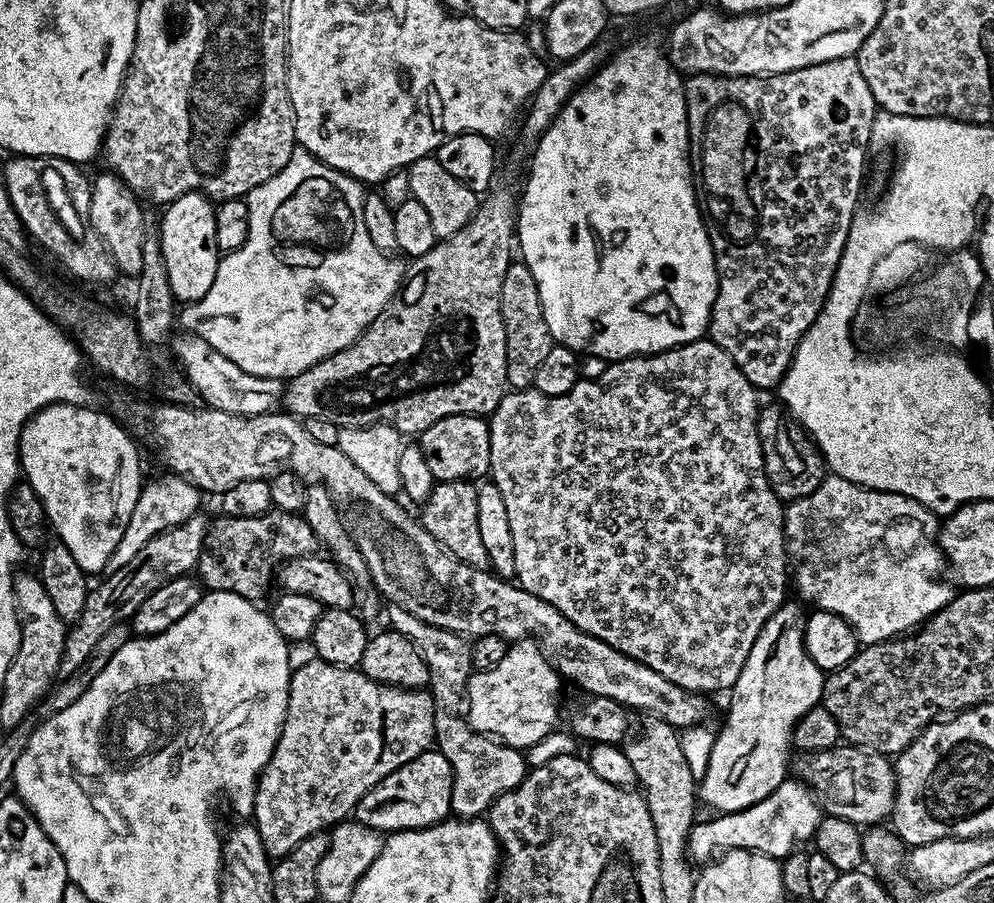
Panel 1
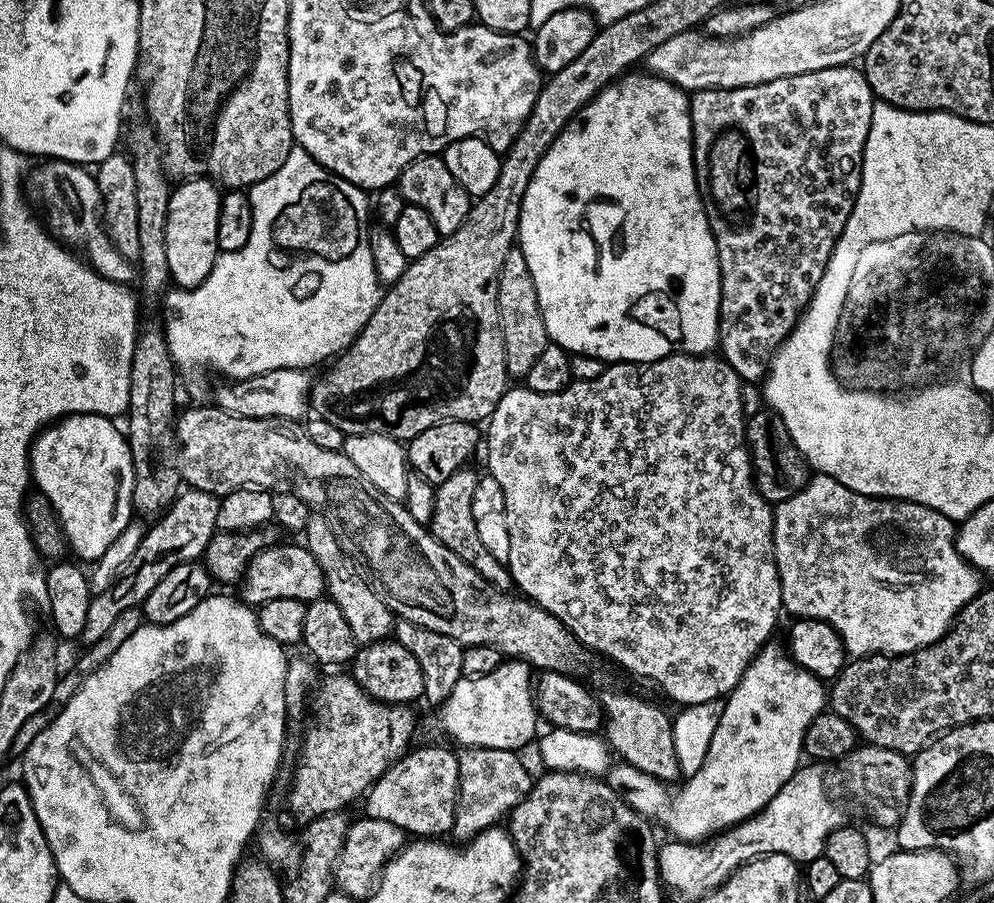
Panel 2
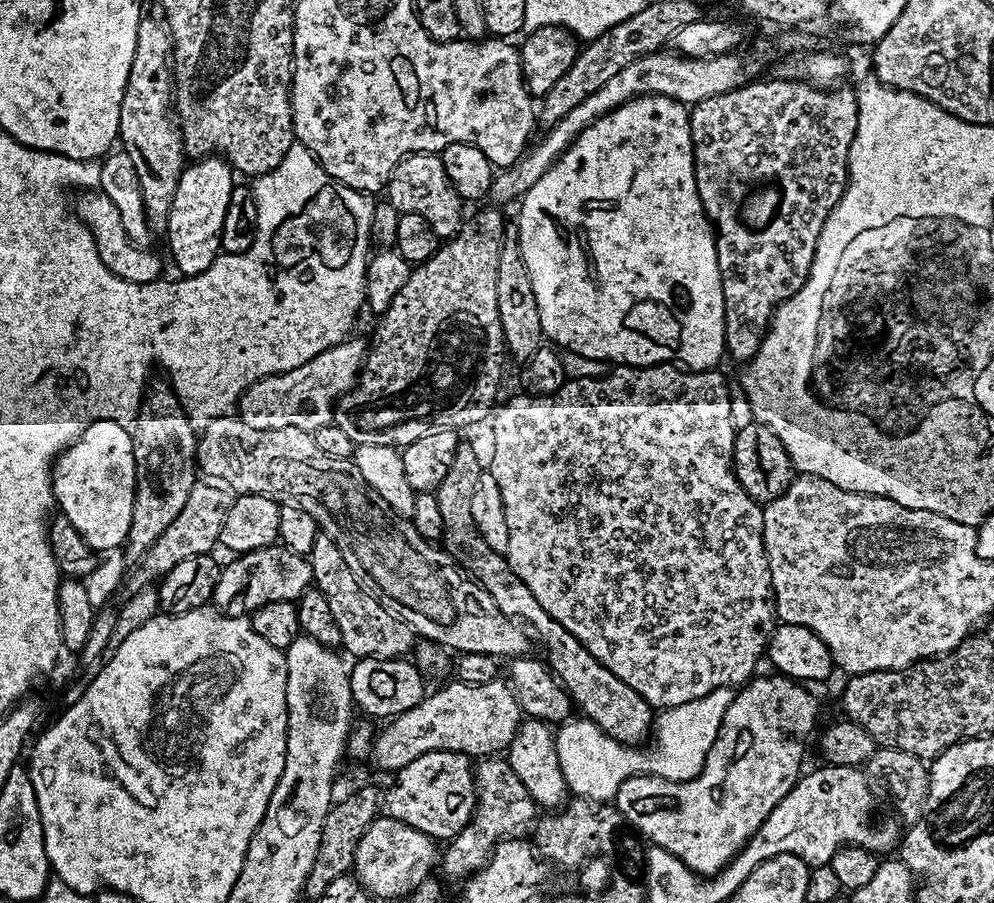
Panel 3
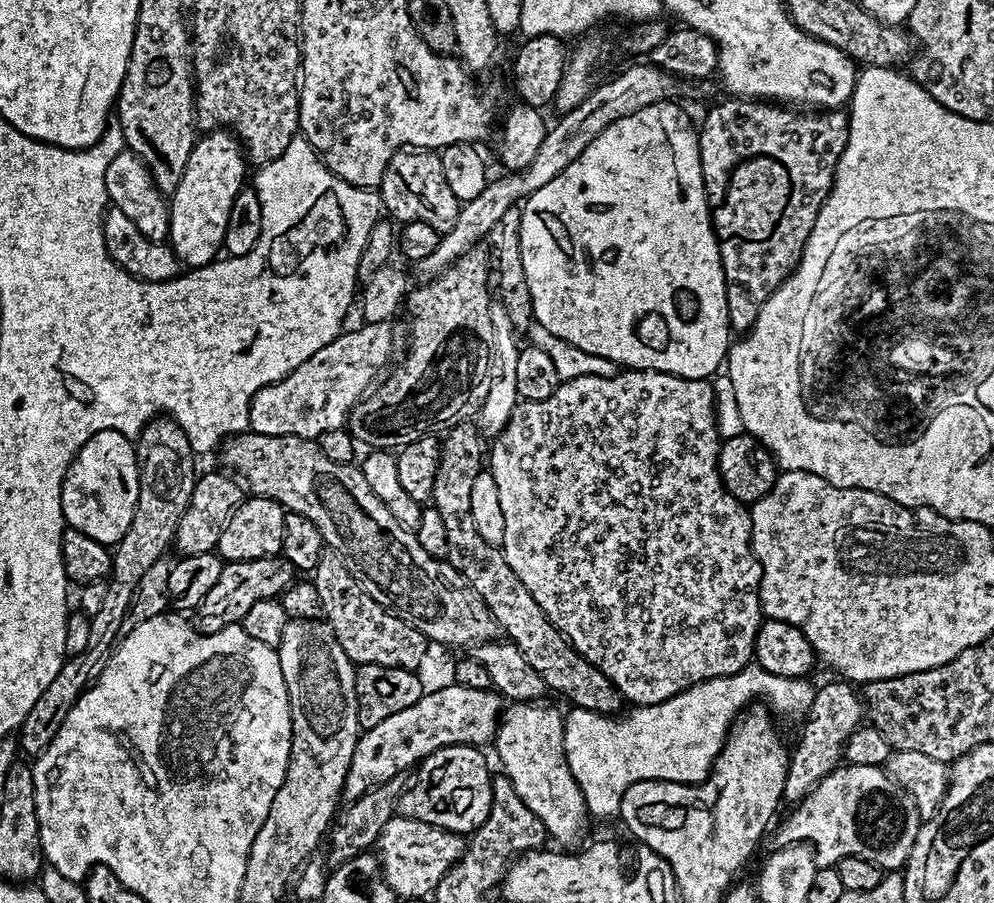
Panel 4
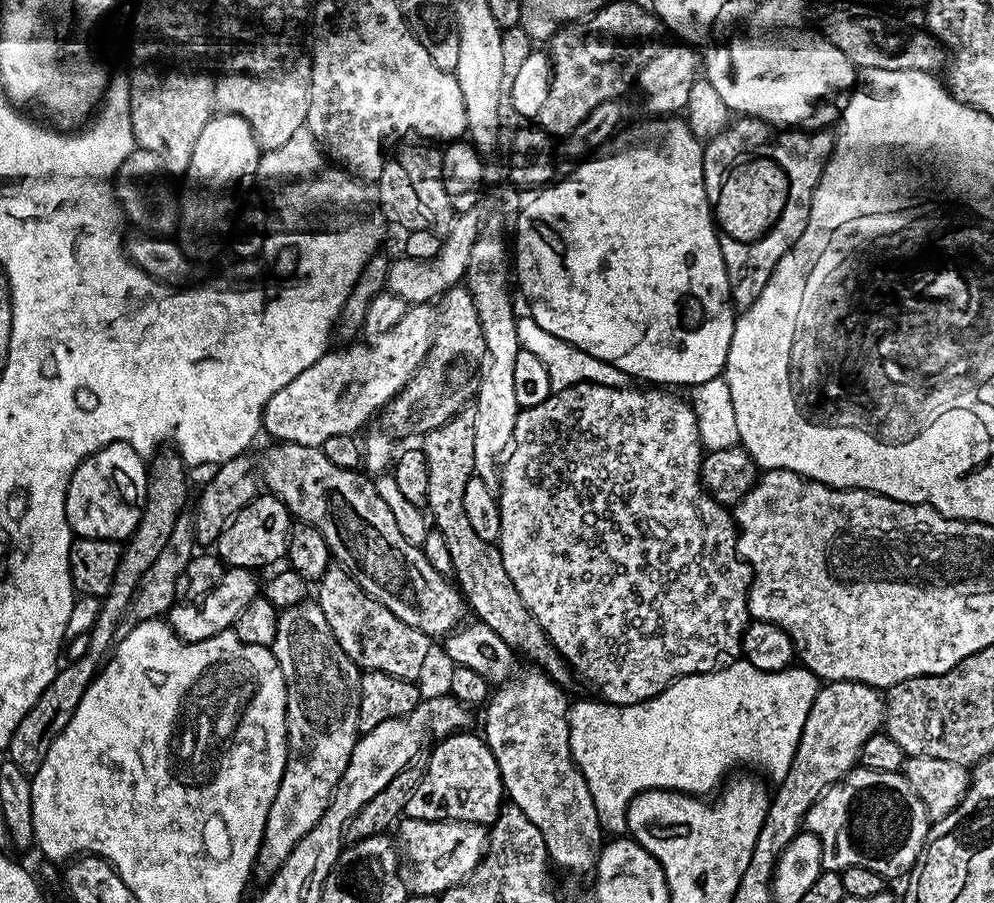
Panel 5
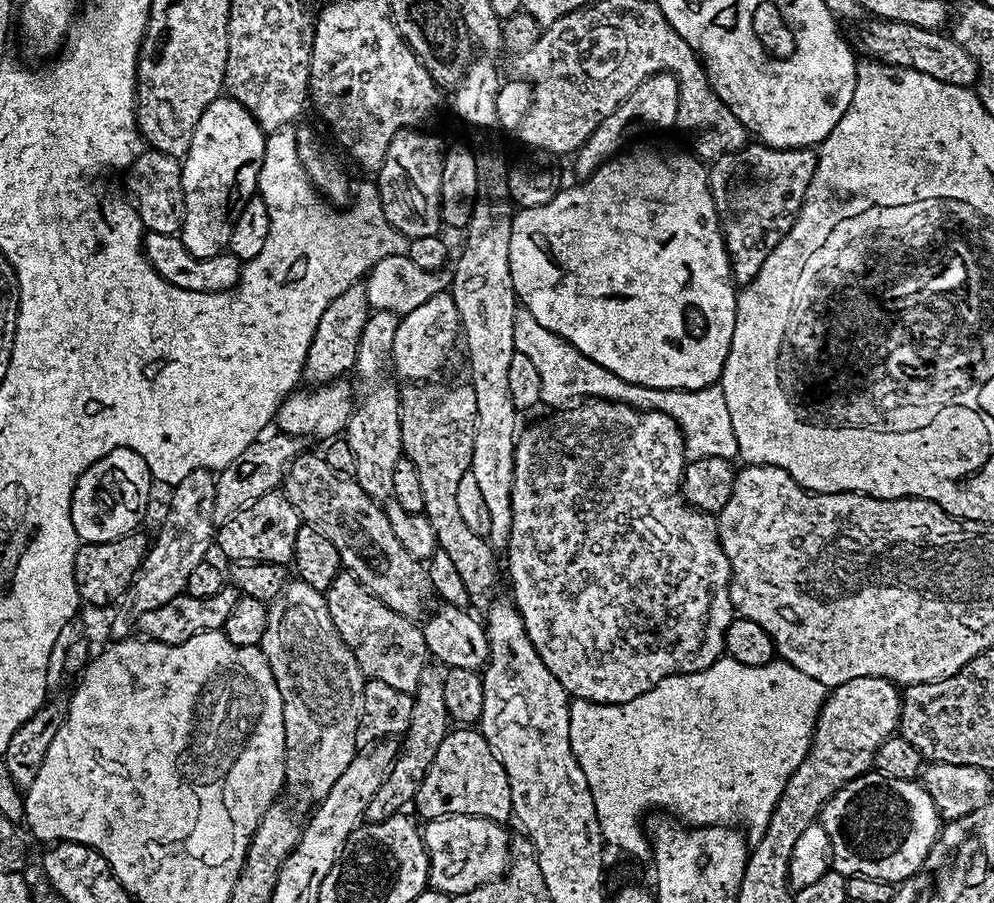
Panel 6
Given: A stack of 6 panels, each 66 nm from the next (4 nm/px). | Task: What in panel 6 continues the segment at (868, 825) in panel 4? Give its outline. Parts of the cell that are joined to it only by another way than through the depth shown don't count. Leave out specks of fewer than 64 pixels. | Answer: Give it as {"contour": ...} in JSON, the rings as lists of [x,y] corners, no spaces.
{"contour":[[[869,770],[838,790],[820,811],[818,823],[826,830],[832,847],[831,871],[841,872],[845,878],[866,876],[890,882],[893,886],[913,879],[929,859],[932,847],[942,827],[942,817],[936,811],[923,783],[916,780],[890,778],[878,770]]]}

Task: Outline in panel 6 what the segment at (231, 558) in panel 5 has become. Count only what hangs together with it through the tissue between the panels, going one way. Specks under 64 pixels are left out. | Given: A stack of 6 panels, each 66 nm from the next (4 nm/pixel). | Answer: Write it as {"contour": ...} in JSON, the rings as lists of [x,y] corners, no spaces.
{"contour":[[[283,491],[262,494],[258,502],[246,506],[238,514],[219,525],[214,544],[228,562],[259,562],[287,565],[294,554],[294,534],[298,534],[302,521]]]}

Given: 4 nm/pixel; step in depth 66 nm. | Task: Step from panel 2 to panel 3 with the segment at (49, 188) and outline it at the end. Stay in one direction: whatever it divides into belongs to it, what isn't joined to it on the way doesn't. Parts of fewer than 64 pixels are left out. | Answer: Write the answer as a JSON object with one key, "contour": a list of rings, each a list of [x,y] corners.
{"contour":[[[84,190],[80,196],[74,200],[74,215],[81,220],[90,230],[94,238],[94,246],[98,246],[98,258],[110,270],[110,274],[118,274],[126,282],[135,284],[152,284],[161,279],[164,264],[160,261],[160,256],[156,252],[151,252],[151,247],[141,246],[130,242],[126,230],[122,227],[122,218],[118,218],[118,210],[114,207],[114,202],[106,198],[106,194],[99,190]]]}

